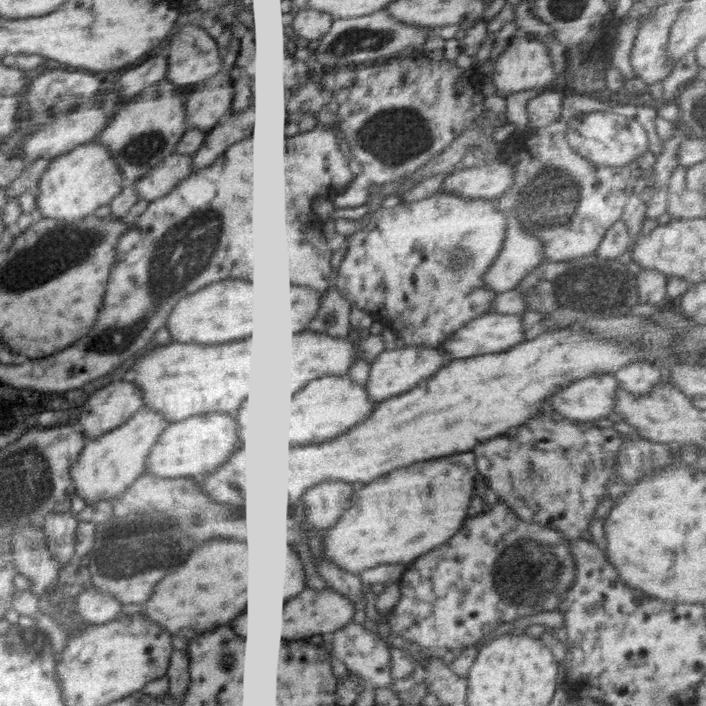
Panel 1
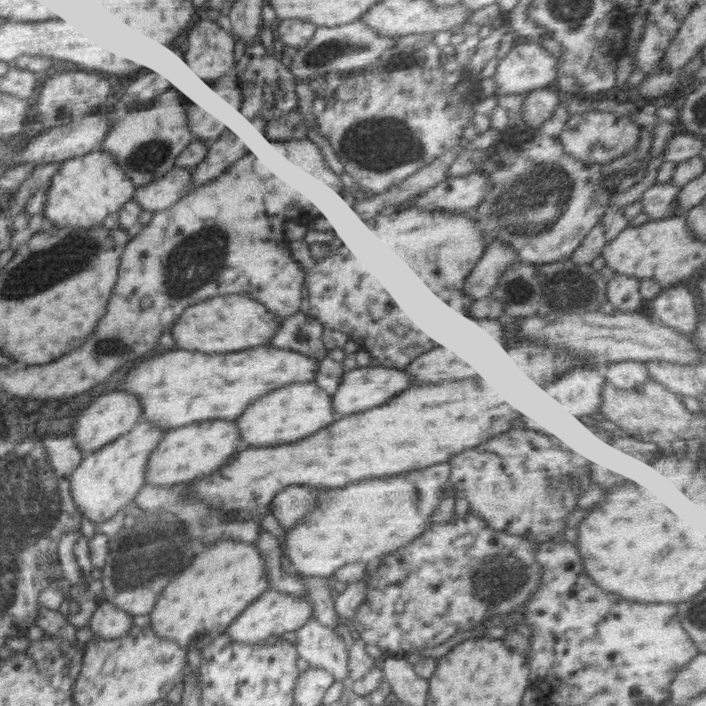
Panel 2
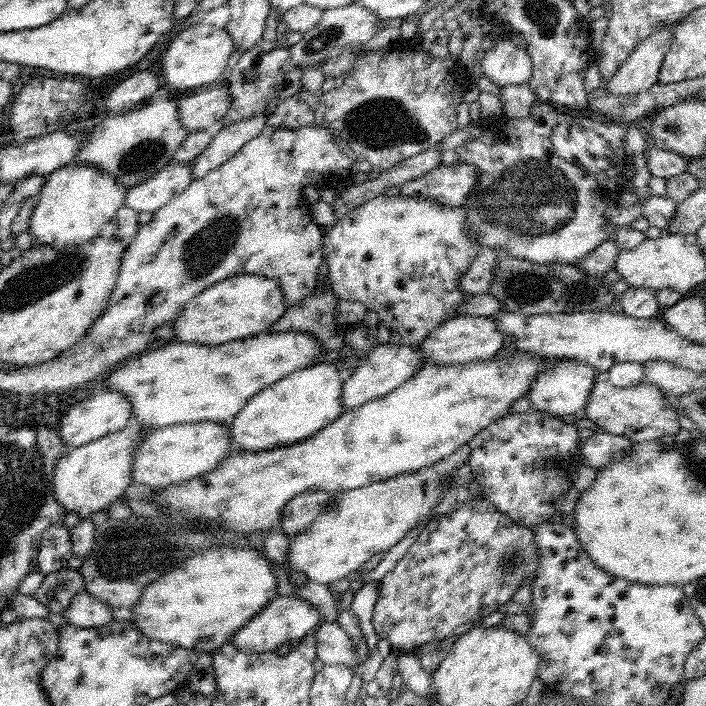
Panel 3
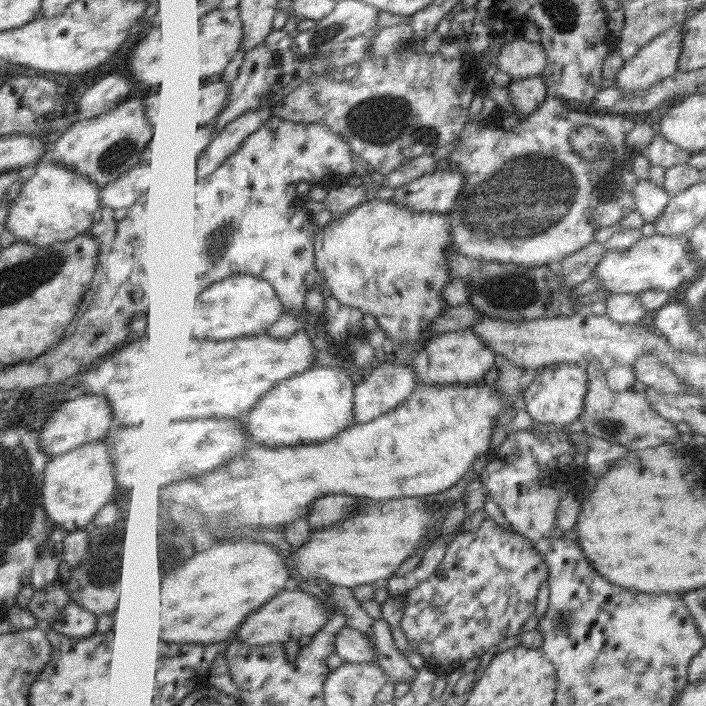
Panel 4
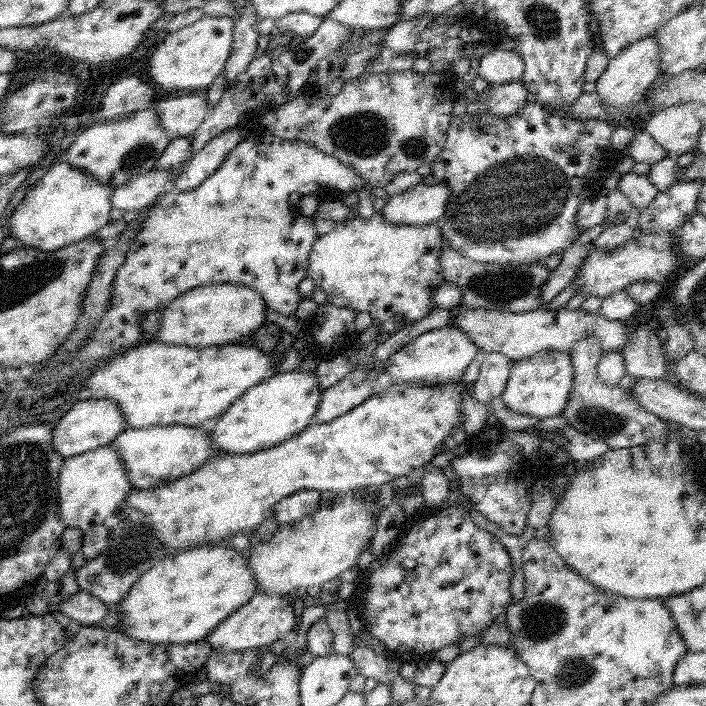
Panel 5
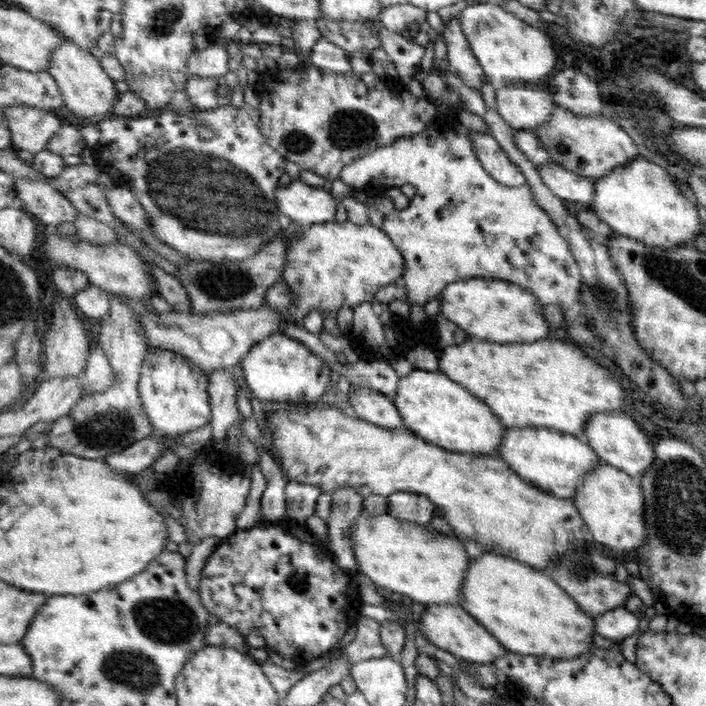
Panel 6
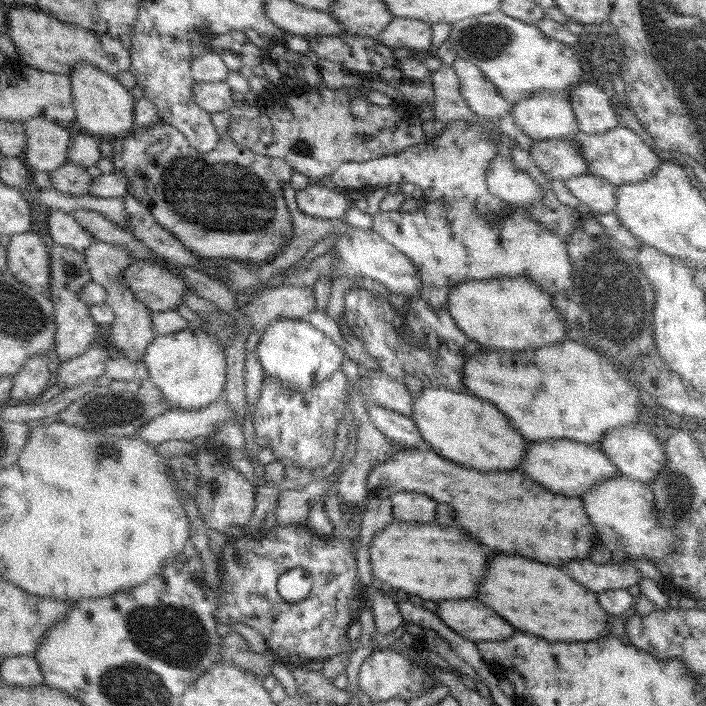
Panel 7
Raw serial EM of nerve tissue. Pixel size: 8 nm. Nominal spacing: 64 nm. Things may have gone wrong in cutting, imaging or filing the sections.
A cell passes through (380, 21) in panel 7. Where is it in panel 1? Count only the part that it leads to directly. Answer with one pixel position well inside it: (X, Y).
(424, 7)

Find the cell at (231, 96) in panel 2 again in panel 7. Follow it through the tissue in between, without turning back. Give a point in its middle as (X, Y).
(546, 117)

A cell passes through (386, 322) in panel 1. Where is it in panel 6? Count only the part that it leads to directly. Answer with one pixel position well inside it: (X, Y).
(328, 265)

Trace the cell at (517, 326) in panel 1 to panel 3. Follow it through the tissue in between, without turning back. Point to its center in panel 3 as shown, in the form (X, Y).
(468, 339)

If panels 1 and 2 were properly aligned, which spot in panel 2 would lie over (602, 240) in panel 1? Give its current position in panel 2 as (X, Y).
(582, 241)

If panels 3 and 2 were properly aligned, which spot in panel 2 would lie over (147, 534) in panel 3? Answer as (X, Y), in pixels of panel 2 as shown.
(152, 539)

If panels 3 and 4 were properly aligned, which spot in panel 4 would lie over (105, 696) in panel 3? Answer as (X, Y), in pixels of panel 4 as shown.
(97, 705)

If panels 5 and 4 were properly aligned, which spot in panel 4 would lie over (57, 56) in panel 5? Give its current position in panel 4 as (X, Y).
(26, 64)

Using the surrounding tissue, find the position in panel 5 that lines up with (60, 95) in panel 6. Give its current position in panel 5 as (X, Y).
(643, 98)

